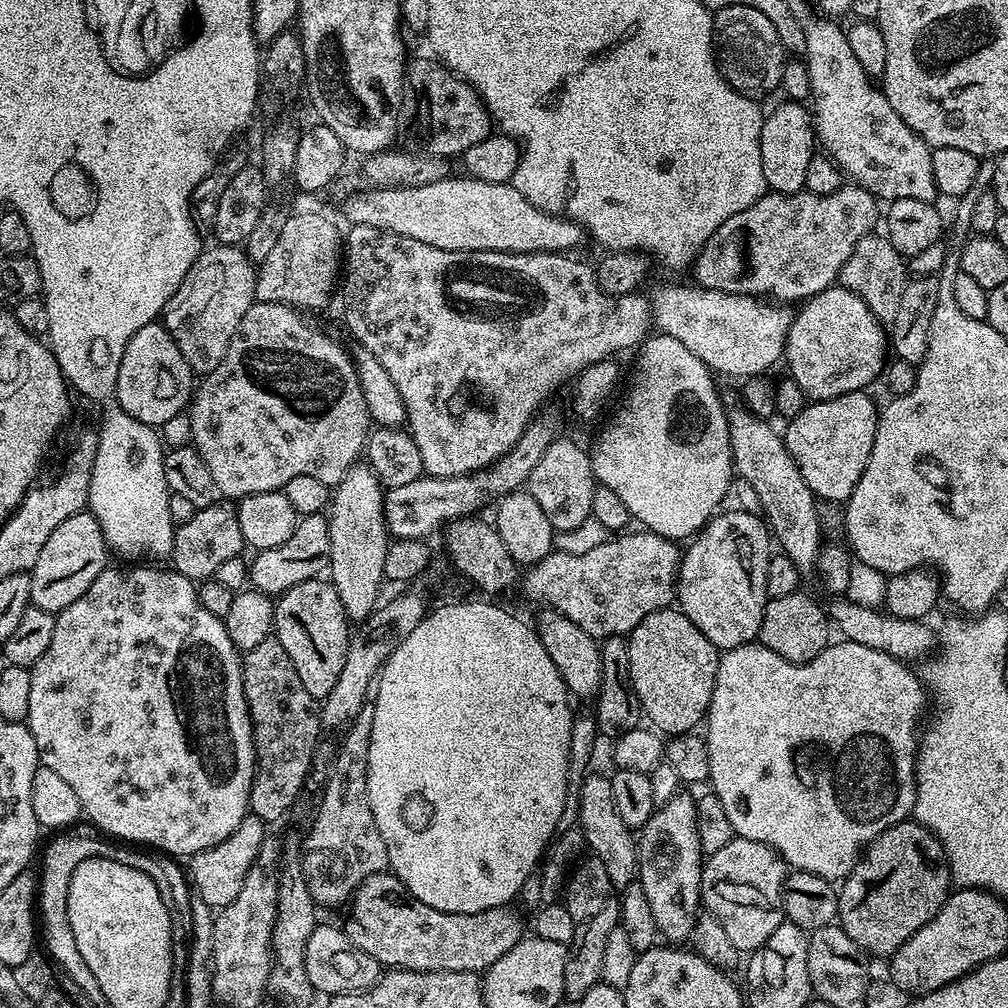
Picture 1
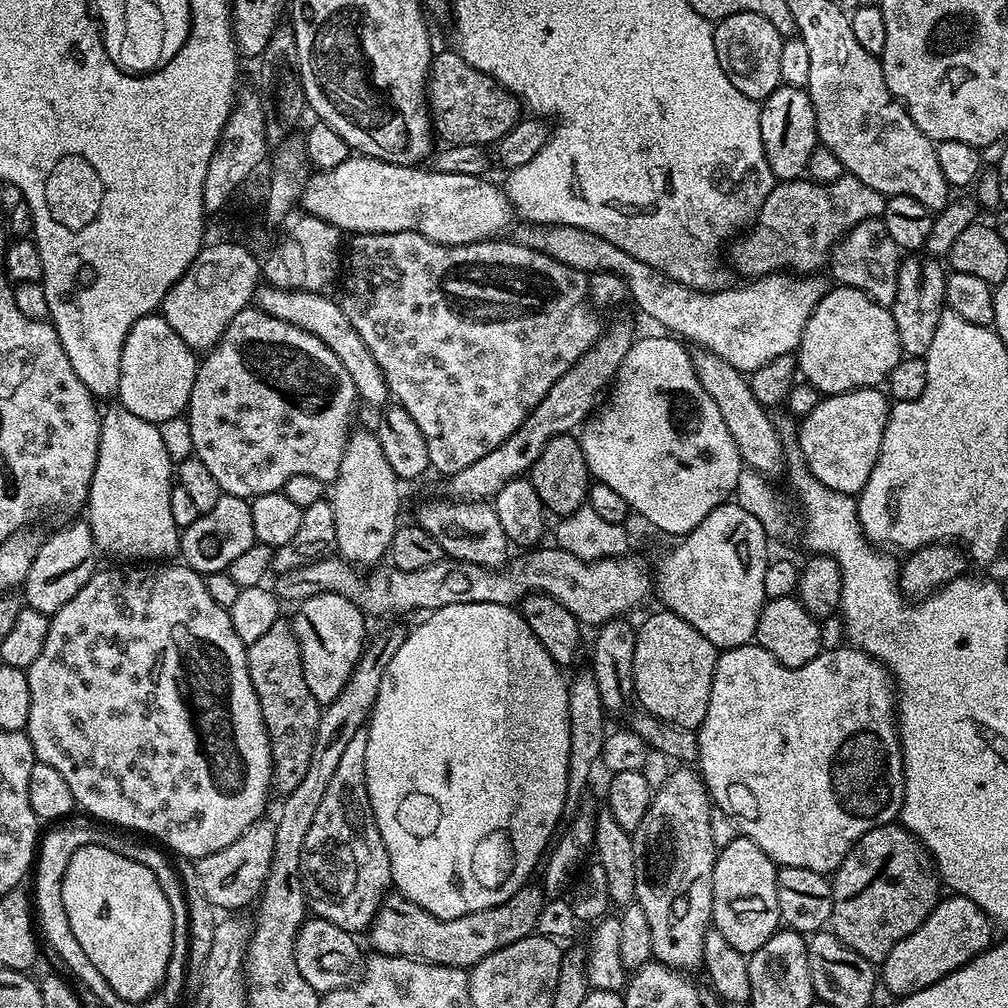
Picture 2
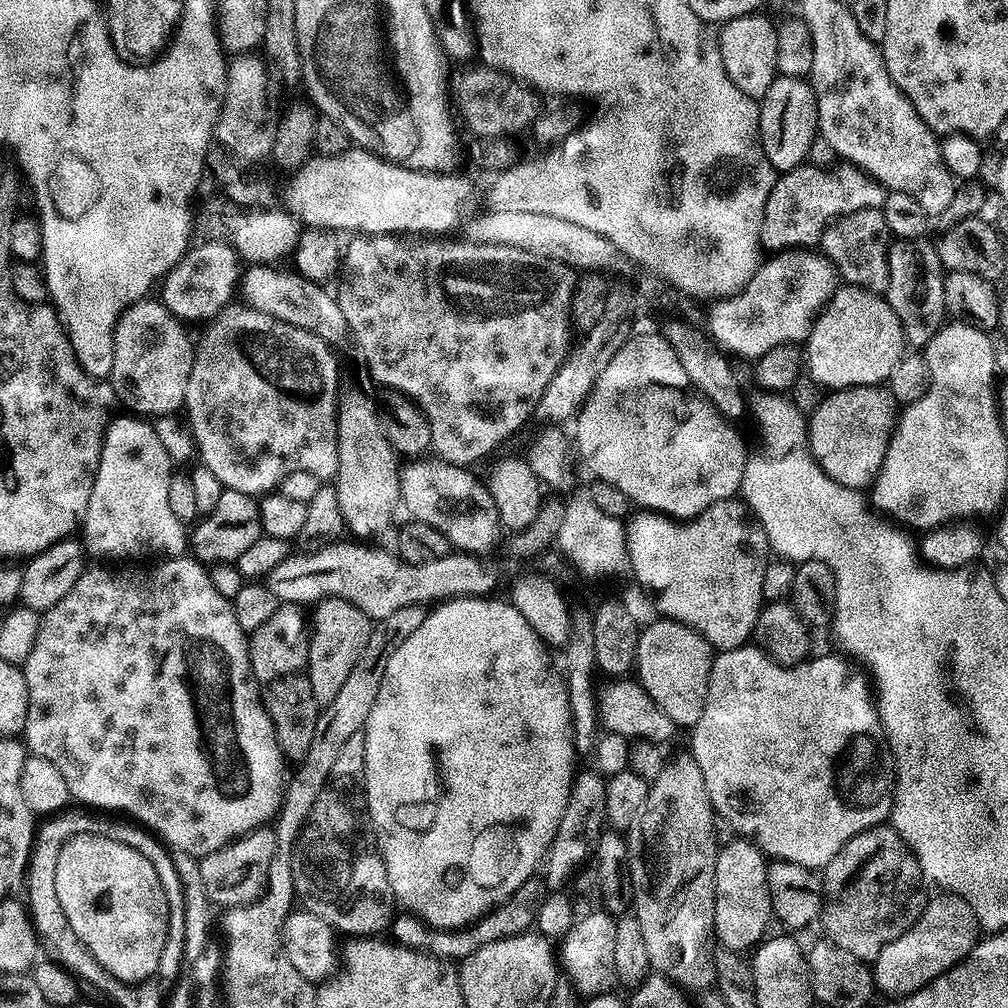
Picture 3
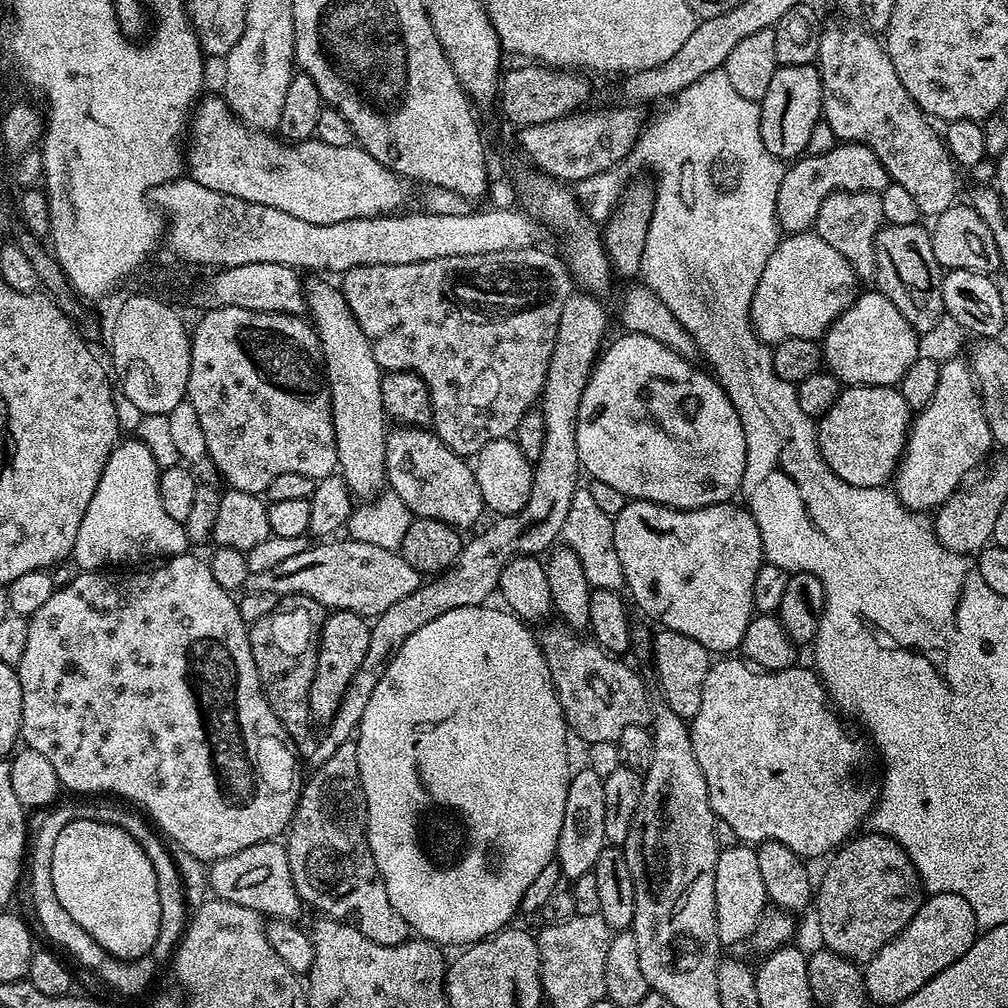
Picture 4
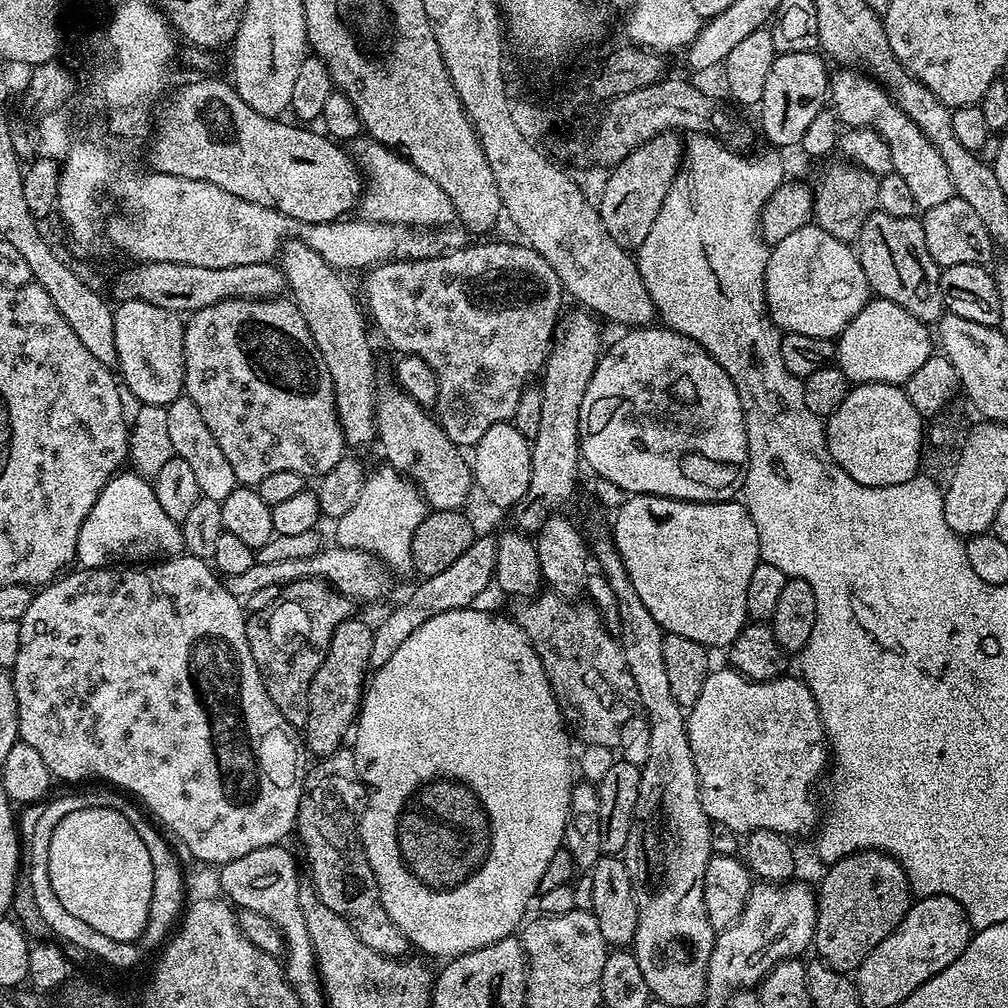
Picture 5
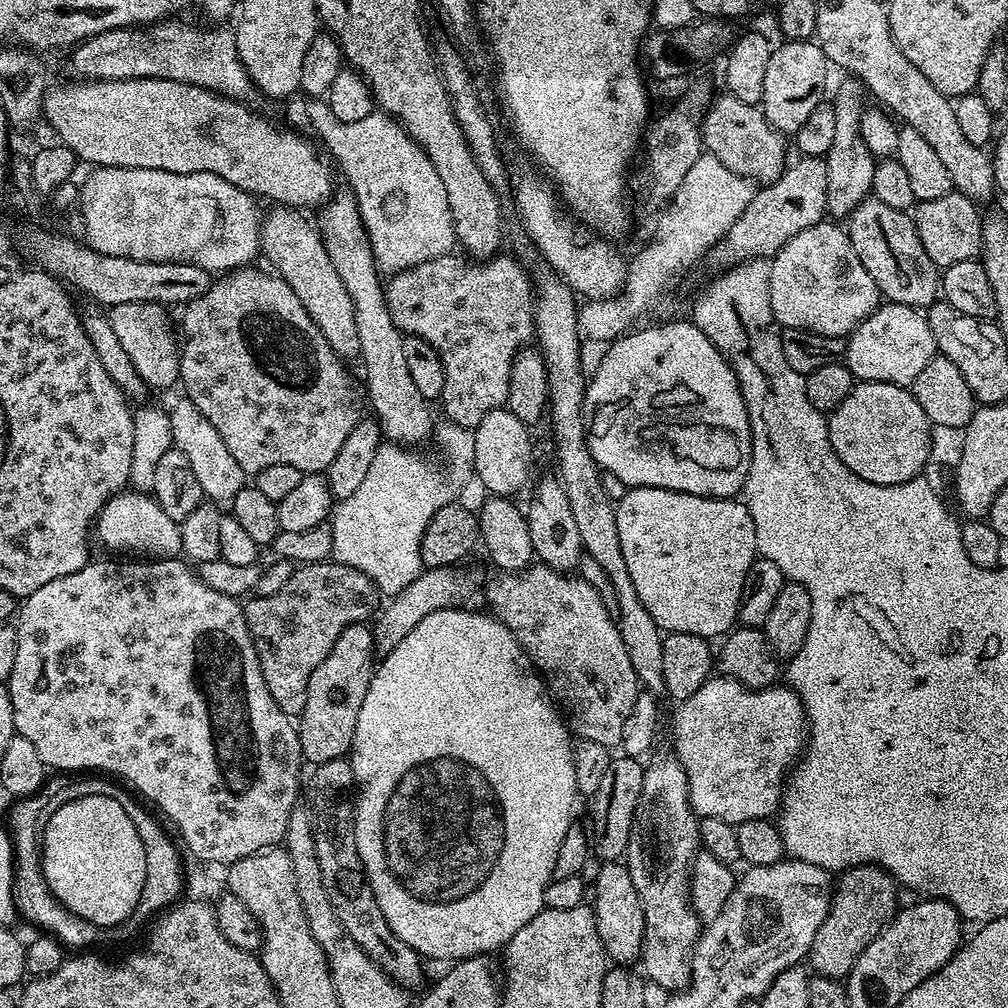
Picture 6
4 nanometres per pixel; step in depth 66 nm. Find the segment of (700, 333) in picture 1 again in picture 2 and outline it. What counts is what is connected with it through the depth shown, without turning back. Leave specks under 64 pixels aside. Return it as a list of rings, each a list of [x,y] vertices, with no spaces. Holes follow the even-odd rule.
[[[569,224],[529,228],[532,229],[526,237],[528,247],[585,274],[618,274],[628,283],[630,300],[654,323],[661,324],[664,327],[661,329],[685,341],[693,340],[693,345],[710,349],[743,374],[751,374],[758,370],[758,366],[766,366],[766,362],[782,354],[795,353],[806,330],[806,322],[810,322],[810,314],[814,314],[826,291],[826,284],[819,280],[819,275],[773,270],[749,279],[749,284],[741,288],[725,287],[723,290],[698,292],[667,279],[657,268],[651,268],[646,262],[626,254],[626,250],[614,246],[614,242],[606,242],[606,238],[590,230]]]

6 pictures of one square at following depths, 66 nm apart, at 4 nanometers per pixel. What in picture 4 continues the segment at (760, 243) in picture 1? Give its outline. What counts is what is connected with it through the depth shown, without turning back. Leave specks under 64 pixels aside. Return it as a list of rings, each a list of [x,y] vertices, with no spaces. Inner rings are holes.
[[[837,143],[825,156],[799,157],[784,170],[782,186],[778,186],[776,223],[784,234],[809,231],[816,223],[816,215],[822,202],[835,192],[878,192],[882,193],[889,184],[888,171],[882,162],[864,144]]]

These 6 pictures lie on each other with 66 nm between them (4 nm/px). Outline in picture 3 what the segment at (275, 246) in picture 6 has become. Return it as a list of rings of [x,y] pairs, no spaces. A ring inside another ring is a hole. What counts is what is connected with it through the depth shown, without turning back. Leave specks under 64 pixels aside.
[[[348,392],[339,397],[336,409],[336,445],[338,446],[338,470],[334,477],[334,487],[338,494],[338,506],[342,506],[342,518],[345,529],[353,532],[353,537],[368,538],[380,531],[392,518],[400,498],[400,468],[396,459],[398,453],[386,438],[384,428],[380,424],[378,404],[364,392]]]

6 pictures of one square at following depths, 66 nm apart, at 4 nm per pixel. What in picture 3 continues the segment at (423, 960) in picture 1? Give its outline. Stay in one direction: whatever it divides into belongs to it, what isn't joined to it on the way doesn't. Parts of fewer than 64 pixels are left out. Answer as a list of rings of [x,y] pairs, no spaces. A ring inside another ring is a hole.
[[[543,875],[531,876],[514,894],[504,903],[497,905],[487,916],[481,917],[475,924],[459,930],[445,930],[443,928],[430,928],[419,916],[411,914],[397,915],[390,932],[395,943],[402,944],[406,948],[419,948],[427,950],[431,955],[438,956],[449,962],[462,962],[474,950],[478,950],[484,944],[489,944],[502,938],[517,936],[529,931],[535,925],[538,918],[538,910],[544,899],[548,897],[550,887]]]

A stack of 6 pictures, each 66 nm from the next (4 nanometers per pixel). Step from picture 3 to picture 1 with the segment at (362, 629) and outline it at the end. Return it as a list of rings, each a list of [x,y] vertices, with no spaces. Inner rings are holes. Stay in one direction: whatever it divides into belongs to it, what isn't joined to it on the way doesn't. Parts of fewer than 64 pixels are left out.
[[[313,578],[302,582],[298,586],[294,586],[290,591],[284,593],[275,601],[276,606],[276,619],[274,621],[274,638],[279,642],[286,654],[290,654],[290,662],[294,662],[294,670],[298,670],[298,678],[302,678],[302,686],[306,686],[306,690],[317,701],[323,701],[325,696],[330,694],[330,690],[334,690],[334,684],[338,682],[338,674],[342,674],[342,666],[346,666],[346,656],[348,654],[348,645],[350,643],[350,635],[348,636],[348,627],[350,621],[348,615],[344,612],[342,606],[342,598],[338,598],[338,590],[331,582],[324,578]]]

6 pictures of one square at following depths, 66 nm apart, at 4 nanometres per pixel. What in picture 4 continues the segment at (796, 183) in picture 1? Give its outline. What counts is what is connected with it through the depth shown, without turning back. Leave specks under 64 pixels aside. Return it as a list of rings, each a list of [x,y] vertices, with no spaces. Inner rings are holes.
[[[815,63],[777,67],[770,87],[759,100],[760,133],[766,150],[781,162],[792,162],[805,155],[810,142],[810,130],[822,120],[822,82]]]

